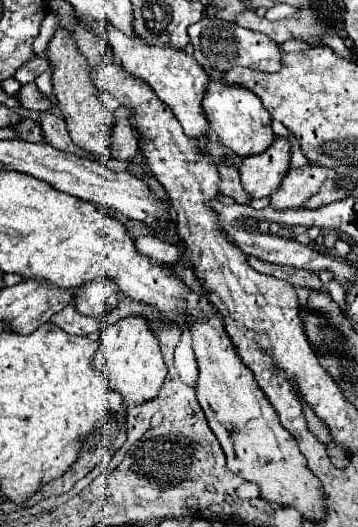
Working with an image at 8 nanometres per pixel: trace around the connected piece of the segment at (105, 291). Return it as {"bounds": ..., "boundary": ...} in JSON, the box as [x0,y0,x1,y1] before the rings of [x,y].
{"bounds":[75,278,121,316],"boundary":[[[107,278],[93,280],[93,282],[87,282],[77,288],[75,306],[85,316],[101,316],[105,312],[115,310],[117,302],[119,302],[119,294],[121,292],[117,290],[115,282],[111,282]]]}

